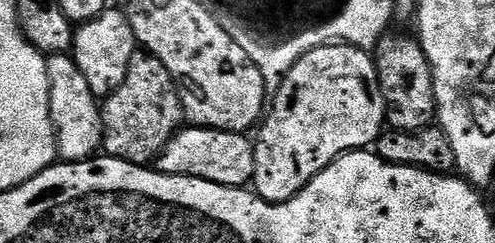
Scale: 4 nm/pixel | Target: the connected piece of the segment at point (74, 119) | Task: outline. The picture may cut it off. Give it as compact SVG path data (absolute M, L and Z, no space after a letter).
M69 54L47 58L50 82L50 116L54 122L54 136L58 138L58 159L81 163L99 154L102 146L102 108L92 93L84 73L80 73Z

